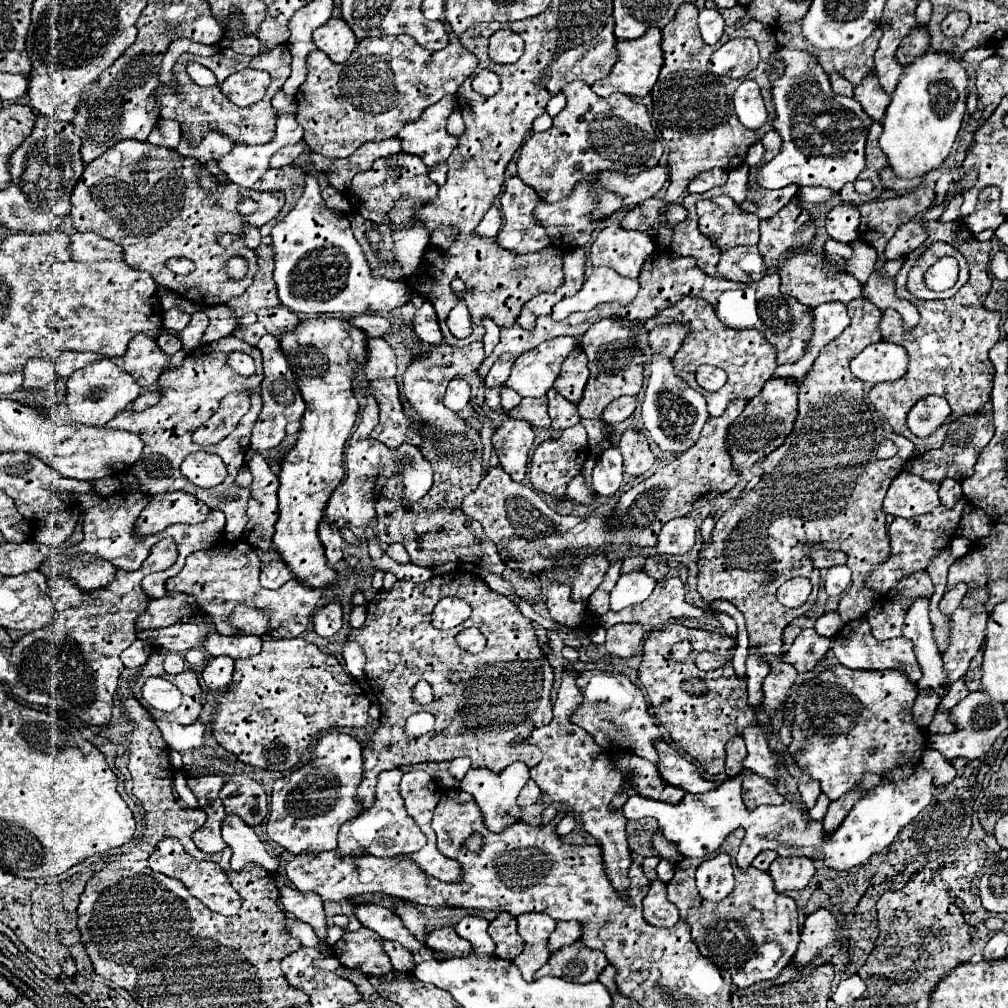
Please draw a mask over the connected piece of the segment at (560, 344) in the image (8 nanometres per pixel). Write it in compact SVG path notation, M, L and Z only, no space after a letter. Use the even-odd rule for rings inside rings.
M557 336L549 342L539 344L537 348L521 354L513 366L511 376L505 386L513 388L519 396L545 396L559 376L563 360L579 346L579 338L575 336Z

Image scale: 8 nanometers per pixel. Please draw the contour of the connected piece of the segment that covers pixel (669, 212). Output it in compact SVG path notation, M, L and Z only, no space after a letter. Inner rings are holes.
M671 204L671 206L665 210L665 216L667 216L669 226L675 226L675 224L679 224L681 220L685 220L687 212L685 212L685 208L679 206L679 204Z

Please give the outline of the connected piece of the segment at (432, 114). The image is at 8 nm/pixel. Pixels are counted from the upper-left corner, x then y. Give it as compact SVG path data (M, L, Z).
M445 96L437 104L425 108L415 122L405 124L397 138L403 142L403 152L423 158L429 170L447 162L457 146L457 138L445 130L449 114L455 110L455 96Z

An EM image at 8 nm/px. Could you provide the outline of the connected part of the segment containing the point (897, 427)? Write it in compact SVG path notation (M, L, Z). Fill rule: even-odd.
M939 220L927 222L927 234L929 234L929 238L905 257L903 266L894 278L897 297L917 304L917 308L921 312L921 322L913 330L907 332L903 328L900 314L894 309L887 309L883 312L885 314L879 324L879 330L881 330L881 336L885 342L901 344L907 350L909 370L901 380L875 384L871 388L871 396L869 396L875 410L889 420L891 428L915 444L915 448L917 448L915 456L919 456L931 448L939 448L945 440L947 424L953 422L957 416L983 410L983 404L989 400L989 394L993 388L993 378L995 378L995 368L989 360L989 350L999 342L999 320L1001 320L999 312L987 310L983 306L983 300L991 288L987 264L989 264L989 254L991 254L993 244L991 242L977 242L963 220L945 222L945 224ZM935 240L949 242L967 258L969 280L953 298L929 302L929 300L919 300L911 294L906 288L906 282L908 273L914 266L916 259L931 244L928 242L935 242ZM929 394L937 394L937 396L945 398L951 406L951 414L933 432L933 436L919 438L907 428L907 414L917 404L919 398L925 398Z

